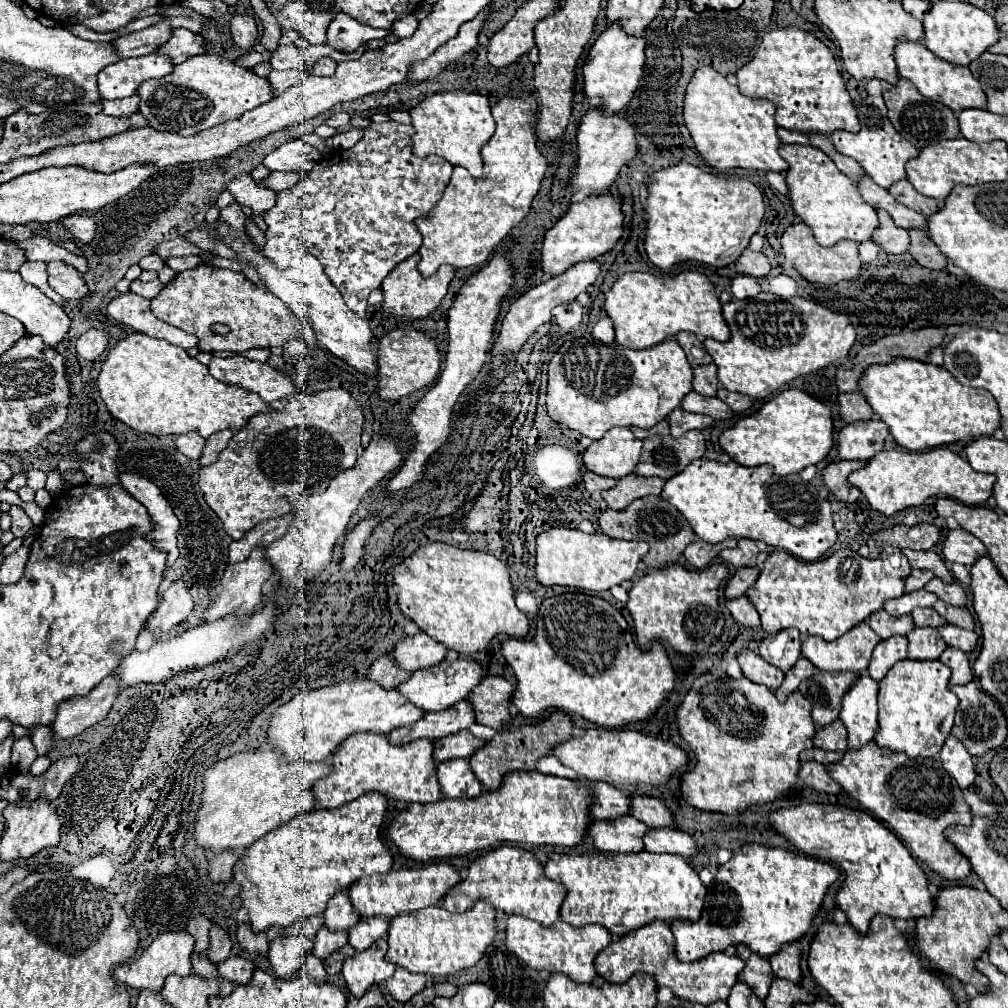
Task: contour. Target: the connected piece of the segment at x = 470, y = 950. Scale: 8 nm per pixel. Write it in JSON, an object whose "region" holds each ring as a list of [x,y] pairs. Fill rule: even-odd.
{"region":[[[477,901],[465,913],[449,913],[443,907],[427,907],[415,913],[401,913],[391,919],[387,931],[387,961],[405,967],[411,973],[429,973],[447,977],[475,965],[495,935],[495,907]]]}

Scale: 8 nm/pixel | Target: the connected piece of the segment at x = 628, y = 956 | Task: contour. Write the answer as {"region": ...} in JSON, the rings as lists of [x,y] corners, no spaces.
{"region":[[[653,921],[635,931],[629,931],[619,941],[611,941],[611,945],[595,957],[595,971],[609,983],[625,983],[633,973],[645,971],[655,977],[657,985],[669,987],[673,995],[687,999],[691,1003],[711,1005],[715,1001],[727,999],[731,985],[737,981],[737,975],[745,965],[739,957],[723,951],[709,953],[707,957],[691,963],[683,963],[675,957],[675,953],[671,953],[671,949],[673,949],[673,937],[669,925],[665,921]]]}

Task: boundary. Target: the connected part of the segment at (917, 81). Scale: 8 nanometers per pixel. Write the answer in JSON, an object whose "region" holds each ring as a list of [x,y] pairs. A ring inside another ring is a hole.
{"region":[[[899,41],[897,47],[895,47],[895,61],[897,61],[899,75],[909,79],[919,89],[919,93],[923,97],[941,101],[943,105],[947,105],[955,113],[959,109],[967,109],[967,107],[977,107],[977,109],[981,107],[981,109],[985,109],[985,93],[983,93],[981,85],[973,79],[969,67],[941,61],[937,55],[933,55],[919,41]]]}

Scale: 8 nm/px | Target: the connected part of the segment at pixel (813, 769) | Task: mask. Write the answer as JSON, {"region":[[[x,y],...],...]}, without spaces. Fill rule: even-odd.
{"region":[[[803,761],[799,767],[799,781],[803,781],[803,785],[813,787],[817,791],[825,791],[825,793],[839,793],[841,787],[837,783],[833,783],[833,779],[827,775],[825,765],[817,763],[817,761]]]}

